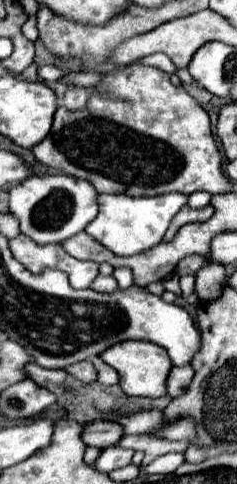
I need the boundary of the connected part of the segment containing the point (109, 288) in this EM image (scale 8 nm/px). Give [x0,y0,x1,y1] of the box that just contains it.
[90,276,118,294]

